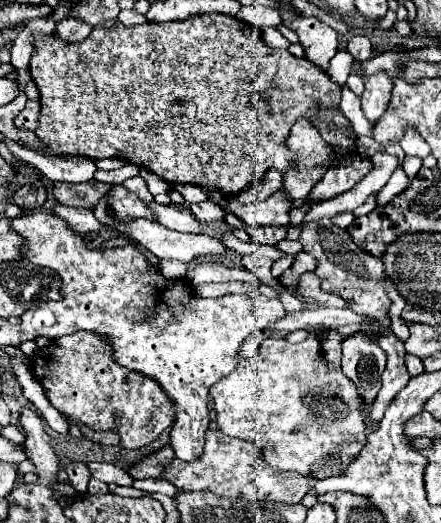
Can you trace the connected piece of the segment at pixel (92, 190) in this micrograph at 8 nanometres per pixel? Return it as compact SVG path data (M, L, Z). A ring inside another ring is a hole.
M91 180L89 184L67 184L67 182L53 184L55 200L59 204L77 206L77 208L93 208L95 202L99 202L109 190L111 190L109 184L97 180Z

